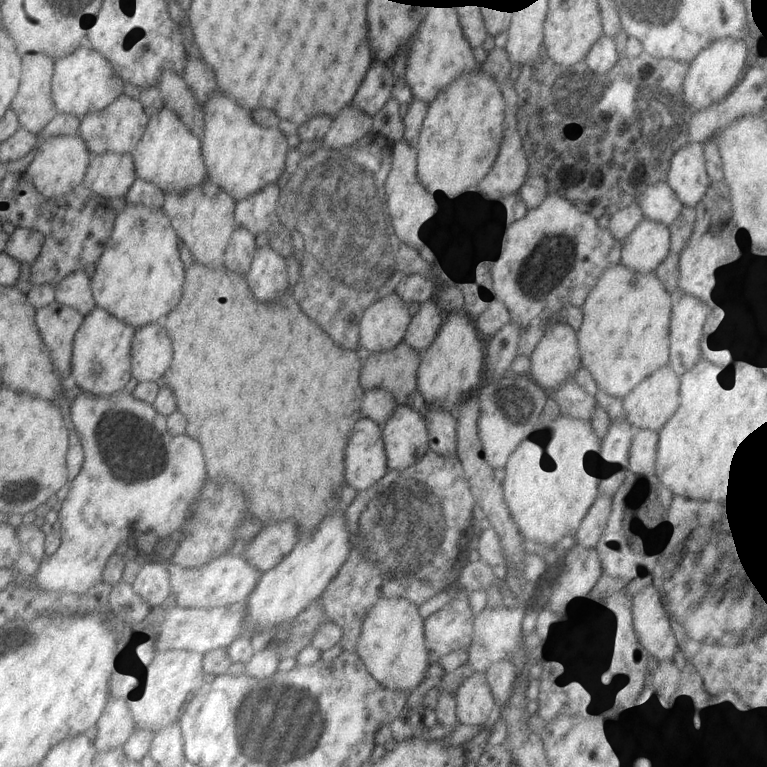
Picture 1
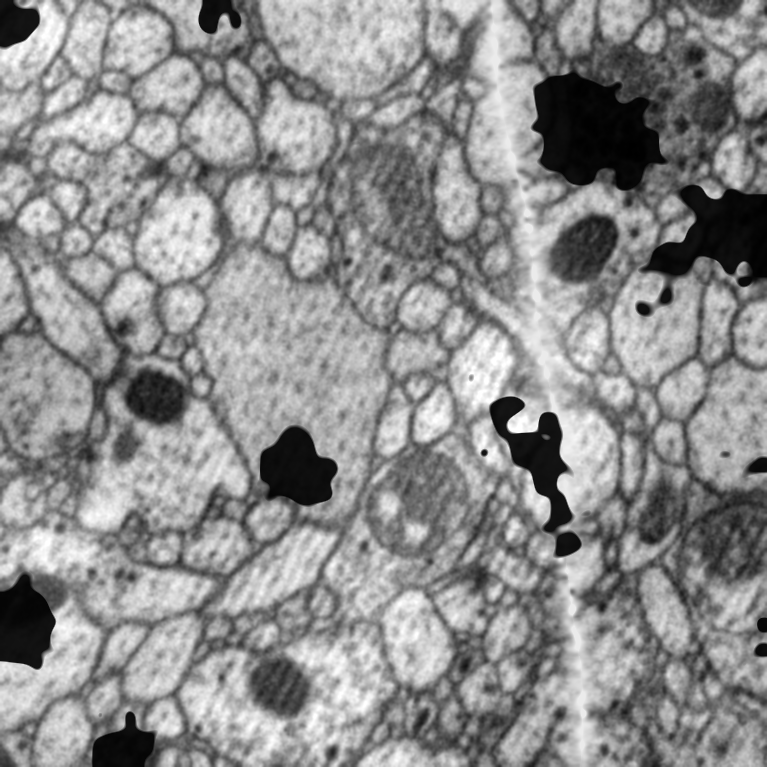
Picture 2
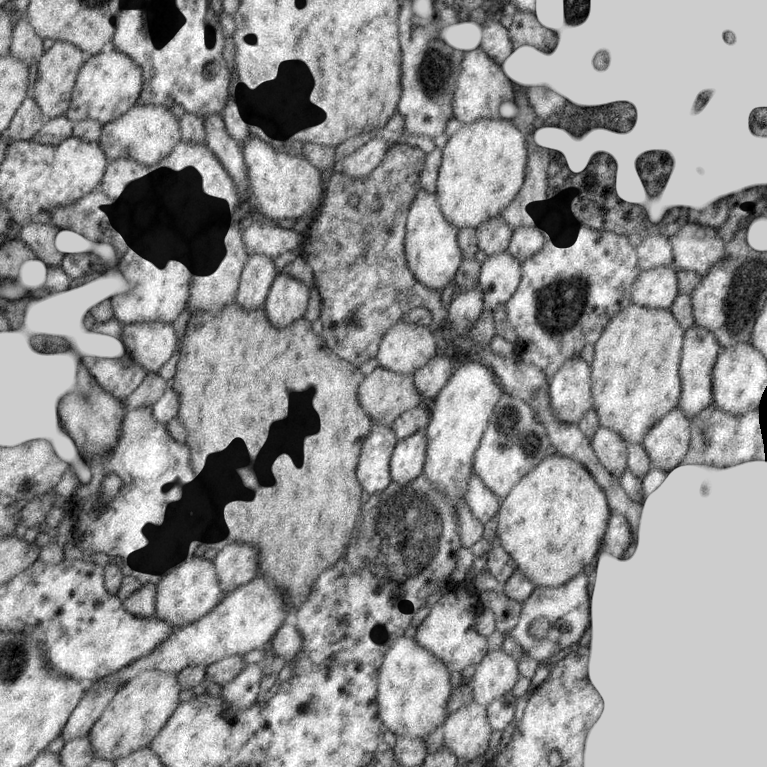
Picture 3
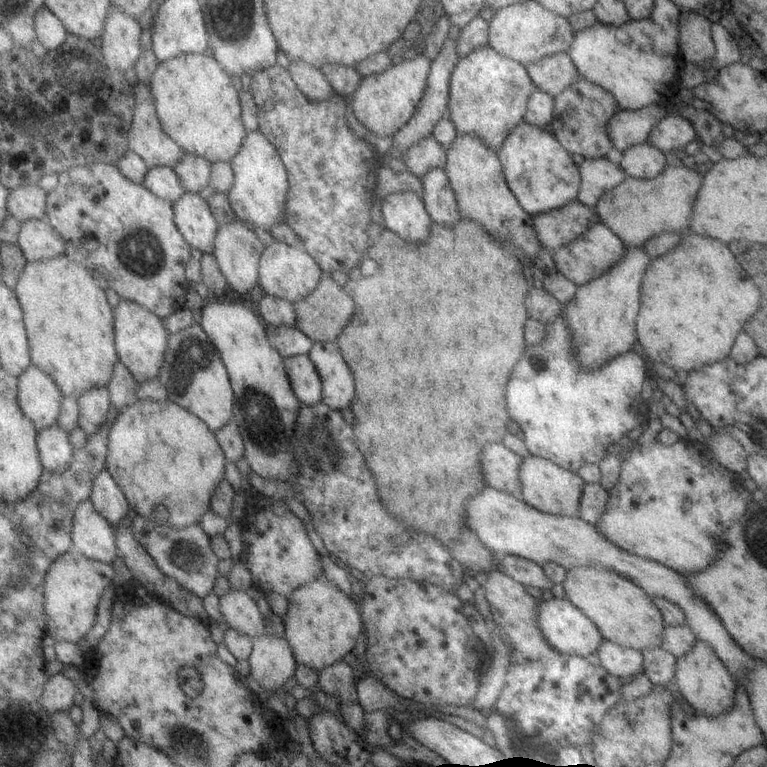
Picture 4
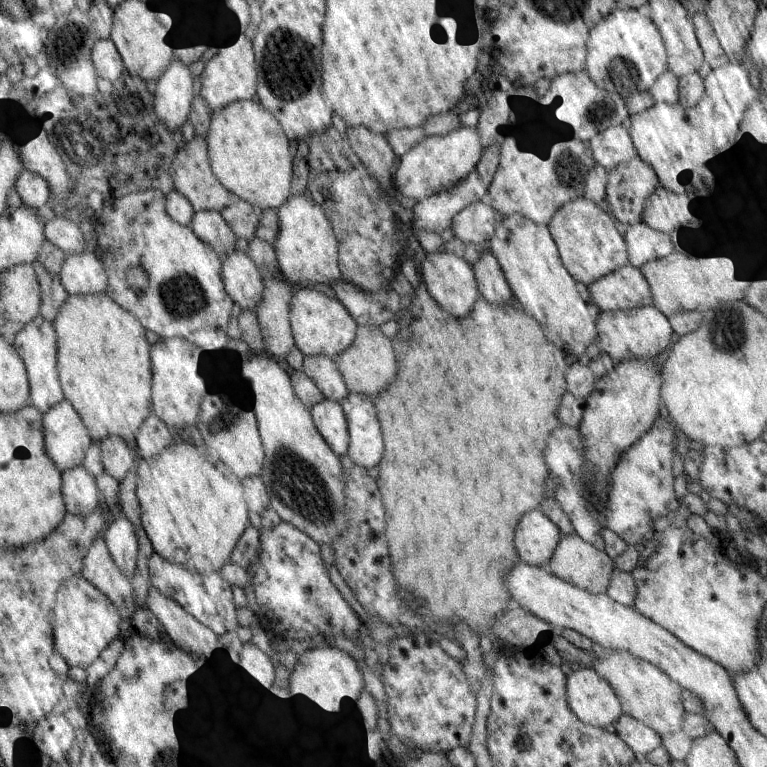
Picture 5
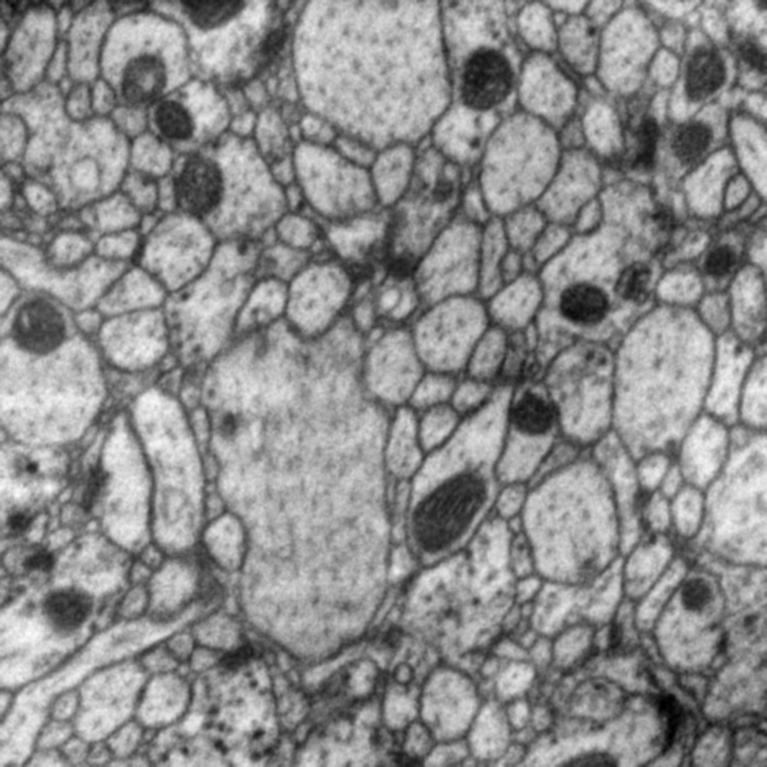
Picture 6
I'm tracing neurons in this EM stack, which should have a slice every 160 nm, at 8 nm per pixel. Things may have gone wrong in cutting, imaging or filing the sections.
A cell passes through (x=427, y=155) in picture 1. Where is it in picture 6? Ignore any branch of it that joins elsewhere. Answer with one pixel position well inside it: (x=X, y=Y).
(x=521, y=157)

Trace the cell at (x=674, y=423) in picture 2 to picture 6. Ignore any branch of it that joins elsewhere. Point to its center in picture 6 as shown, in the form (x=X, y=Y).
(x=687, y=505)

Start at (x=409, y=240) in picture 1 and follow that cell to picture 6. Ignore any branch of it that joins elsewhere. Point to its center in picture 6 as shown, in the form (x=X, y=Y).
(x=452, y=267)

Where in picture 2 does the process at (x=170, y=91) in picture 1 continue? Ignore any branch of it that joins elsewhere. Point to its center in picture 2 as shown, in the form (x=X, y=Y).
(x=242, y=83)

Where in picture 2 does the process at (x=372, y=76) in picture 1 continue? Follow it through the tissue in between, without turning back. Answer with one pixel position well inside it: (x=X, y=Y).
(x=414, y=84)

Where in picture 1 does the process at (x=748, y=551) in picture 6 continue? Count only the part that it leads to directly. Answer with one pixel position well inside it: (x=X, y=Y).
(x=731, y=434)

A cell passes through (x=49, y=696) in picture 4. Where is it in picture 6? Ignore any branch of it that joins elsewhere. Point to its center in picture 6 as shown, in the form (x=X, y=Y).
(x=711, y=754)

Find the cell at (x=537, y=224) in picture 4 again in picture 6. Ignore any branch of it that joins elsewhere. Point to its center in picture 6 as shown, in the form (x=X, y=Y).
(x=137, y=291)

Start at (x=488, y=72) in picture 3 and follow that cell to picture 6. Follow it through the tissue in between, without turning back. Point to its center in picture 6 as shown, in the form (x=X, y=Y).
(x=543, y=90)

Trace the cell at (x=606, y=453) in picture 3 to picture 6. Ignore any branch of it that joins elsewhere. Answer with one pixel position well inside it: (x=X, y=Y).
(x=650, y=472)

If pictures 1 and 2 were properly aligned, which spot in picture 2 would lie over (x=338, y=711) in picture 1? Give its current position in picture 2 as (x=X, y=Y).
(x=340, y=681)

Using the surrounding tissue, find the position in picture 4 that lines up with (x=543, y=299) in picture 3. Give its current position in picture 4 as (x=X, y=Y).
(x=153, y=230)

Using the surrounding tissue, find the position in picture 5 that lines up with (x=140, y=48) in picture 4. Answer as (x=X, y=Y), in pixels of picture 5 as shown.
(x=199, y=81)

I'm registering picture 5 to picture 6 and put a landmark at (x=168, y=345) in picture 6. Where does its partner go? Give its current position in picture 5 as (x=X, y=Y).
(x=598, y=345)

